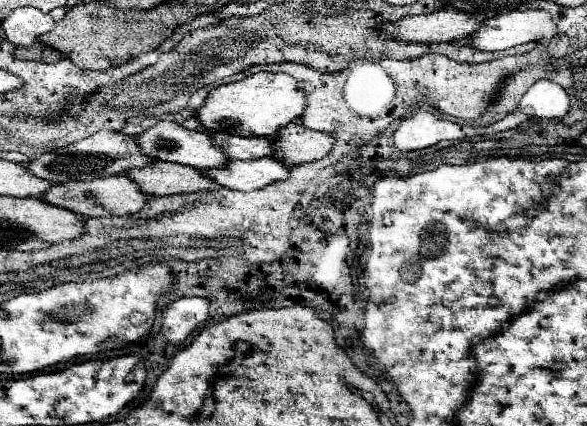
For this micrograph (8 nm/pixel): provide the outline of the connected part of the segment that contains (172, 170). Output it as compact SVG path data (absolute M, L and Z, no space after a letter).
M159 161L151 167L131 169L129 177L147 195L181 195L215 189L215 183L211 181L211 177L203 175L203 171L179 163Z

